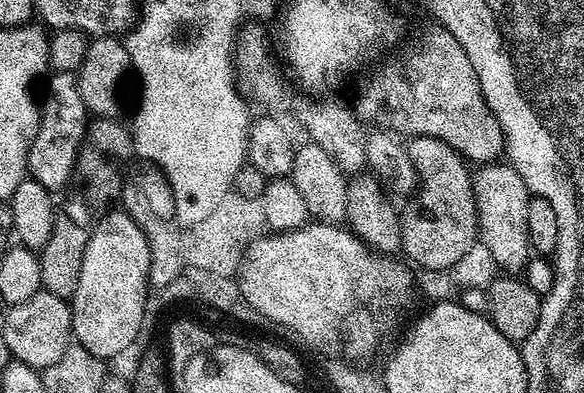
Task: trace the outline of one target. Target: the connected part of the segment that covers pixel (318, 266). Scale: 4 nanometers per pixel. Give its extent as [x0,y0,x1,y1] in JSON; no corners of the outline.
[236,222,410,356]

